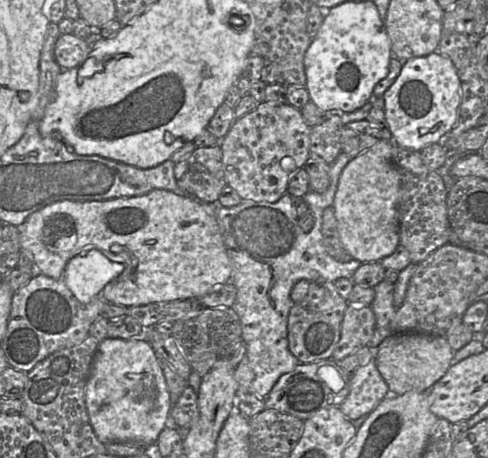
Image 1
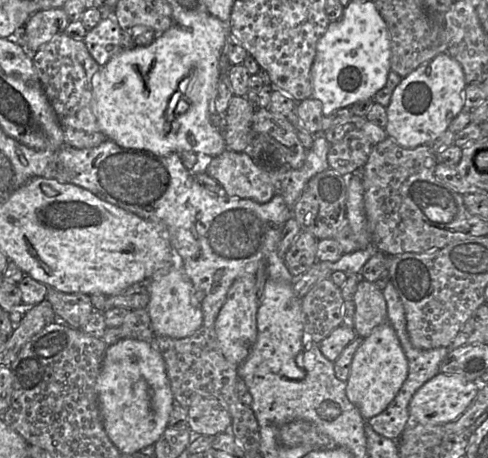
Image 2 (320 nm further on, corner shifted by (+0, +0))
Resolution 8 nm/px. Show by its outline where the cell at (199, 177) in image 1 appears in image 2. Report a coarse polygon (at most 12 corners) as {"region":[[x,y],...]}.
{"region":[[225,149],[205,173],[228,197],[266,203],[278,192],[267,169]]}

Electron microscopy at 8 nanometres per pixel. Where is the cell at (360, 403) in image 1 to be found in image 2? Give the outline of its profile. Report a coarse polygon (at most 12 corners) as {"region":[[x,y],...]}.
{"region":[[380,324],[355,352],[346,395],[365,421],[408,375],[395,329]]}

